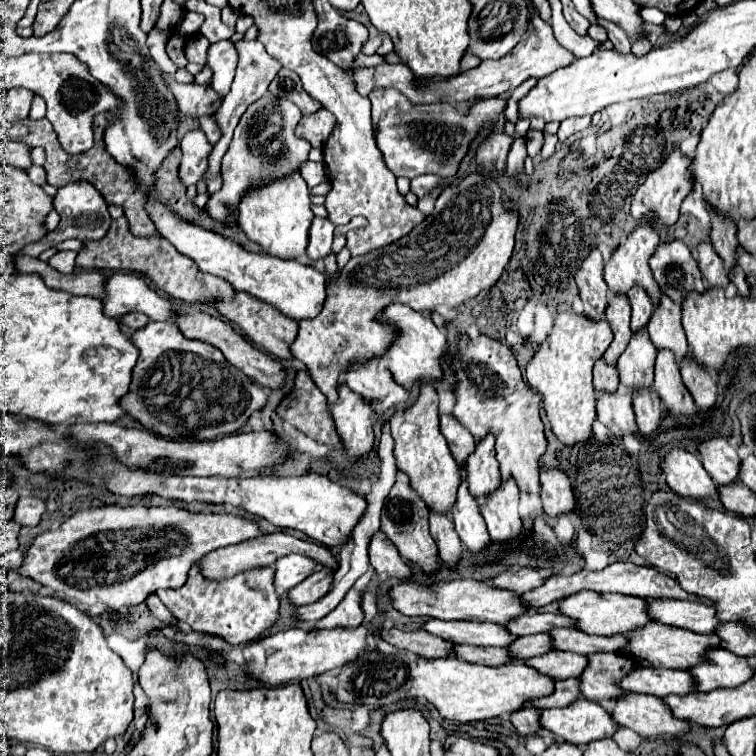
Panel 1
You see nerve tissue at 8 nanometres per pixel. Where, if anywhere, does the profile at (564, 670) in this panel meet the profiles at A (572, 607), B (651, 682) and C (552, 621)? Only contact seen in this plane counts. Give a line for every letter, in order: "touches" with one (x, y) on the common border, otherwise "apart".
A: apart
B: apart
C: apart

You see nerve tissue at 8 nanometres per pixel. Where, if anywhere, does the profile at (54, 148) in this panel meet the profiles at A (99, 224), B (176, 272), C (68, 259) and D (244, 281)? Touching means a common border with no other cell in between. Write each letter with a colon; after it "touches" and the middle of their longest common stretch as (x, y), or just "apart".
A: touches (92, 184)
B: touches (134, 233)
C: apart
D: touches (150, 217)

